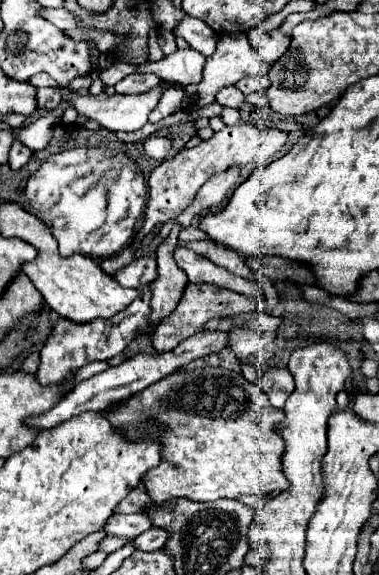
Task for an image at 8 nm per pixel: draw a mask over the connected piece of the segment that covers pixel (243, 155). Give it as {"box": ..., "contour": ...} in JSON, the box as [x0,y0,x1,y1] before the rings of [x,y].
{"box":[138,122,290,236],"contour":[[[240,122],[234,126],[224,126],[210,140],[200,142],[196,148],[184,148],[174,158],[158,164],[148,178],[150,184],[150,200],[144,214],[144,224],[138,230],[138,236],[146,236],[158,222],[168,222],[180,216],[190,202],[194,200],[200,186],[216,172],[230,168],[232,164],[264,164],[274,152],[278,152],[284,144],[290,142],[290,132],[278,128],[258,128],[250,122]]]}

